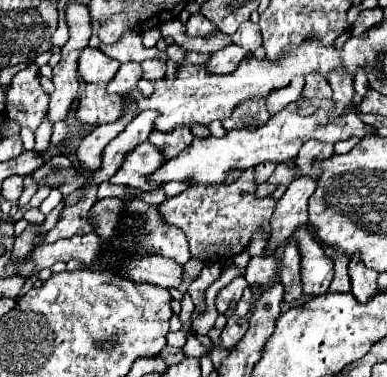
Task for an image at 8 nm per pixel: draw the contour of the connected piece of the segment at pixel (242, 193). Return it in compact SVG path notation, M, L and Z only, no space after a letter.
M246 169L234 183L222 183L218 187L188 187L184 193L170 197L158 205L158 213L164 223L182 229L190 243L192 259L210 263L226 261L250 245L252 237L260 231L270 235L270 217L276 209L276 201L268 197L256 197L256 169Z

